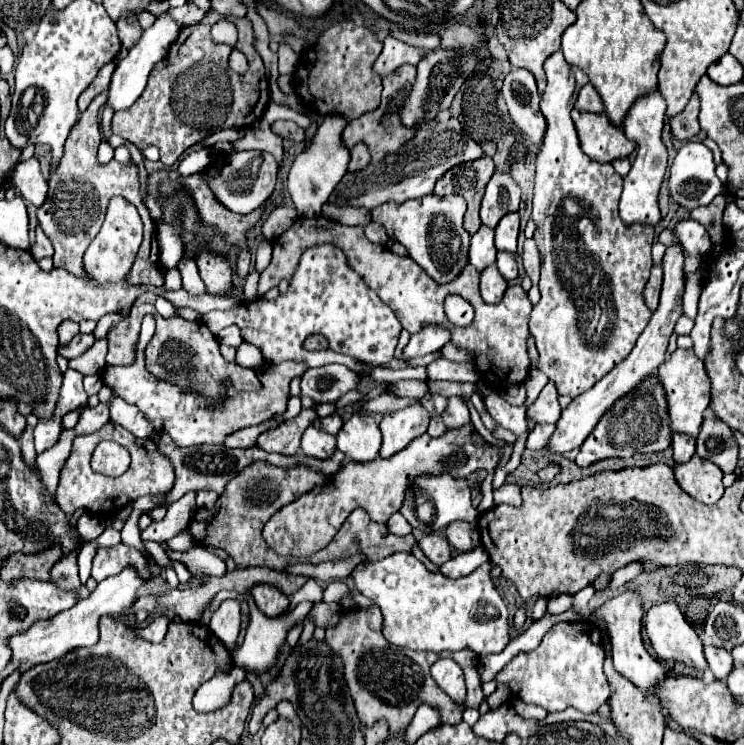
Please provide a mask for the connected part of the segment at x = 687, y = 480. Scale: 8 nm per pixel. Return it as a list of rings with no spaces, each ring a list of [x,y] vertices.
[[[693,455],[687,463],[675,465],[675,479],[681,485],[681,489],[705,505],[713,505],[721,499],[721,477],[723,473],[715,463],[697,455]]]

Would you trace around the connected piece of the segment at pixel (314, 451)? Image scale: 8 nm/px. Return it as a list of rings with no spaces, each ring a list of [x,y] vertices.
[[[309,425],[301,437],[301,451],[317,459],[327,459],[335,451],[335,437]]]

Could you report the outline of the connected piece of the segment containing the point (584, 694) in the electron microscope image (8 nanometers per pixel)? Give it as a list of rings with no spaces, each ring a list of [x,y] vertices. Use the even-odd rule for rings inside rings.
[[[569,621],[553,625],[539,647],[529,653],[515,655],[495,677],[497,683],[509,685],[513,695],[525,703],[543,707],[545,711],[563,711],[569,705],[585,715],[595,713],[609,699],[609,685],[603,677],[605,649],[601,631],[587,621]]]

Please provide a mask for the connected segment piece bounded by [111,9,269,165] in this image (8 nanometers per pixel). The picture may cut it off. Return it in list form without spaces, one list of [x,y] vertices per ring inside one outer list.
[[[209,9],[205,17],[199,23],[193,23],[189,27],[181,27],[179,37],[169,47],[169,53],[165,57],[167,65],[163,69],[155,69],[149,75],[147,87],[141,93],[141,97],[125,111],[119,111],[113,115],[113,133],[129,139],[139,149],[145,149],[149,145],[159,147],[163,165],[177,163],[179,155],[199,143],[203,137],[227,129],[227,127],[243,127],[245,117],[255,109],[257,101],[261,99],[261,93],[265,95],[267,103],[267,77],[265,77],[265,65],[261,55],[255,51],[253,45],[253,27],[247,17],[225,17],[231,21],[237,31],[239,39],[235,43],[235,49],[243,51],[249,59],[249,69],[245,75],[237,75],[227,67],[227,57],[231,53],[231,45],[217,45],[209,29],[213,23],[223,19],[223,15]]]

